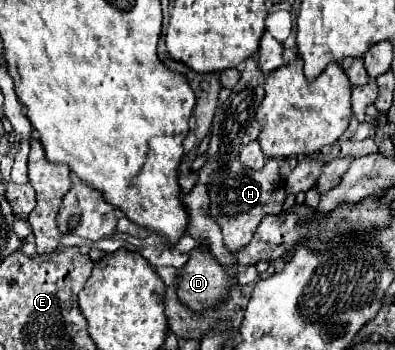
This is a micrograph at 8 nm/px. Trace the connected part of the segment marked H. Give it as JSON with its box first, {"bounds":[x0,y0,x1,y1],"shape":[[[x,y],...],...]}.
{"bounds":[210,159,286,251],"shape":[[[268,159],[264,169],[252,171],[240,165],[240,161],[232,161],[228,169],[218,171],[212,177],[210,185],[210,217],[220,225],[224,245],[230,251],[238,251],[252,239],[256,227],[266,215],[278,215],[282,211],[286,199],[284,181],[278,175],[278,161]]]}

